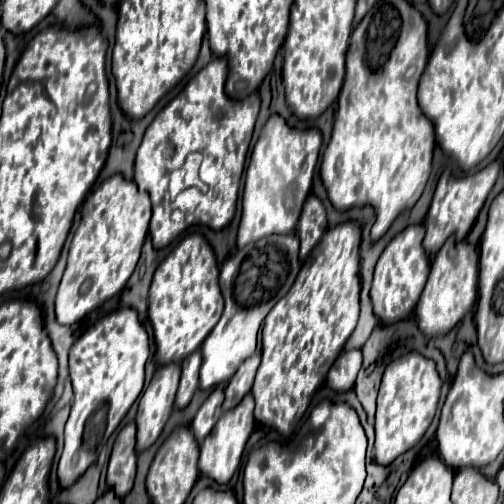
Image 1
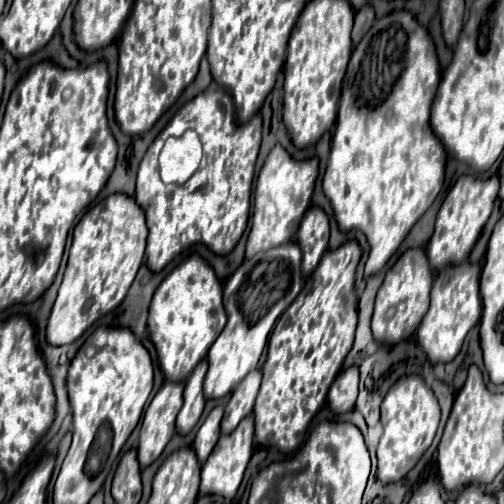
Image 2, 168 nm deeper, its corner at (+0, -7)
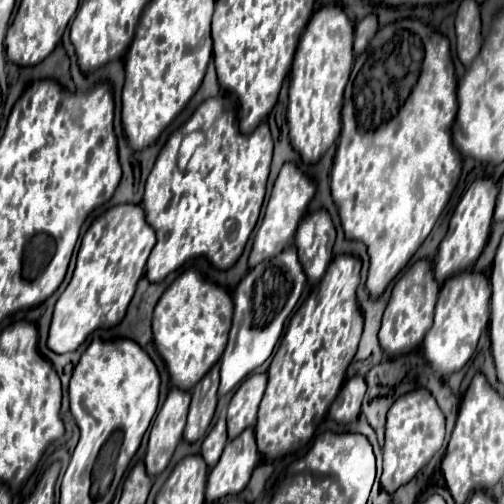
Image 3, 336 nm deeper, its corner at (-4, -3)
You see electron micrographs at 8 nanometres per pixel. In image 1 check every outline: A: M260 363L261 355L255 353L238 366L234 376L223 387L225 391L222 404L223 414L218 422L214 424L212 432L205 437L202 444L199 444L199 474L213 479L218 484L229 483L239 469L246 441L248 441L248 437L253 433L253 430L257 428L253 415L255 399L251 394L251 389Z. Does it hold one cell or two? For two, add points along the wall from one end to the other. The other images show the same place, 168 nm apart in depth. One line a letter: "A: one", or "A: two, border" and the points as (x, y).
A: two, border (250, 392), (234, 407), (223, 412)

